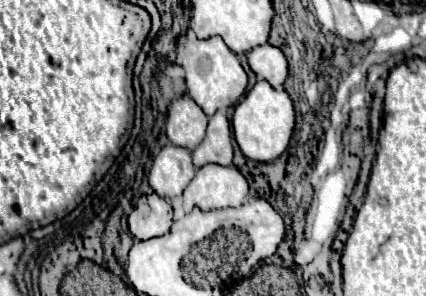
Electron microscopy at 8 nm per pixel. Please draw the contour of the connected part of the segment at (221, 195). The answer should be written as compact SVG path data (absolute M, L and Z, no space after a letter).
M204 164L184 190L186 212L192 206L216 210L224 206L242 206L248 196L248 182L236 166Z

